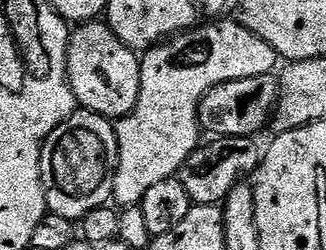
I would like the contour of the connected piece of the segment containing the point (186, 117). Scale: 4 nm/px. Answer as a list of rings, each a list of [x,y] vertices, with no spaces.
[[[212,20],[203,24],[177,33],[142,54],[137,107],[128,117],[118,118],[115,125],[119,144],[119,162],[113,179],[116,206],[138,206],[149,187],[176,176],[189,155],[199,148],[199,104],[210,89],[233,79],[265,75],[276,68],[273,47],[238,20]]]

